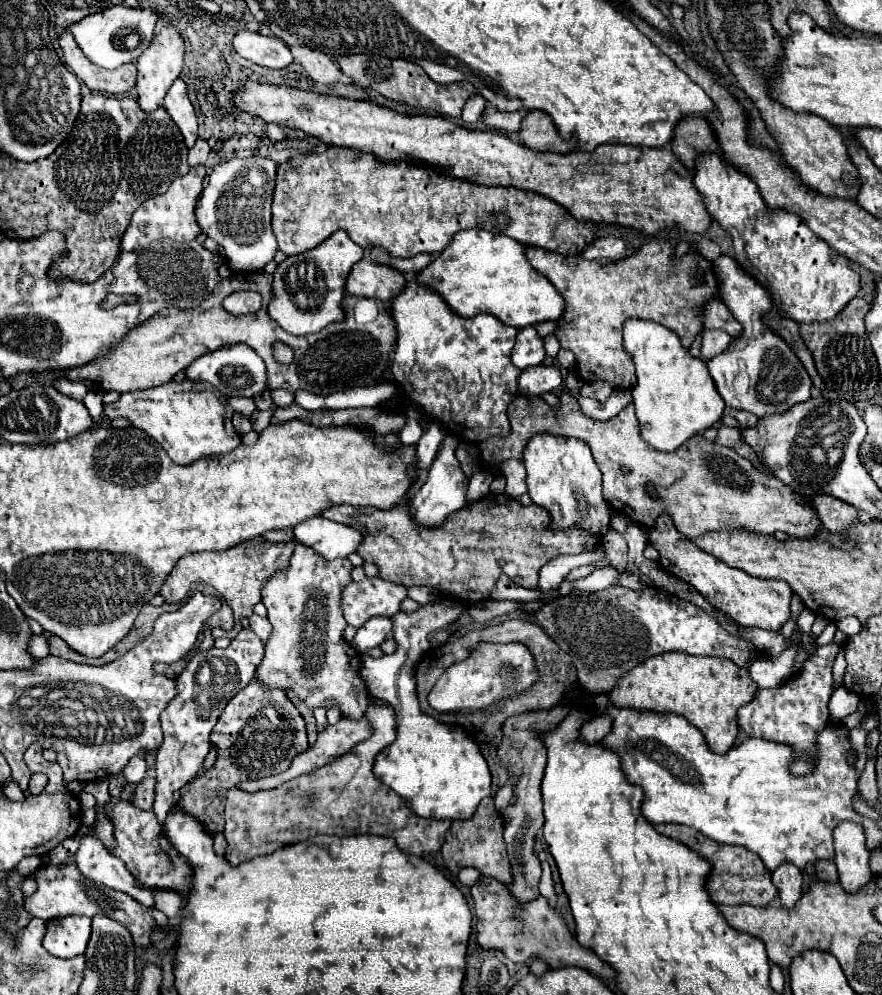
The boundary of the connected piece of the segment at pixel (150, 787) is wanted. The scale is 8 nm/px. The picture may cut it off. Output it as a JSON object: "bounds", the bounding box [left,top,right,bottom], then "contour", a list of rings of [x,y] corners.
{"bounds":[129,777,157,811],"contour":[[[145,777],[135,787],[129,803],[139,807],[139,809],[143,809],[143,811],[151,811],[153,809],[153,801],[155,801],[155,787],[157,787],[155,777]]]}

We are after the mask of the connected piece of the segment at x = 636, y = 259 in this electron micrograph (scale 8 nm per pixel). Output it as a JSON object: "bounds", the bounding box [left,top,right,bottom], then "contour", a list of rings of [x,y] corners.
{"bounds":[525,241,717,389],"contour":[[[649,241],[635,255],[607,265],[587,261],[581,255],[565,257],[537,247],[527,247],[525,251],[531,267],[563,293],[565,311],[557,321],[555,337],[563,349],[573,351],[579,377],[583,381],[607,381],[615,389],[631,389],[635,385],[635,367],[621,339],[621,323],[625,319],[647,319],[665,325],[675,331],[683,347],[689,349],[703,329],[699,305],[717,297],[711,261],[699,253],[689,253],[679,259],[673,255],[673,245],[665,241]]]}

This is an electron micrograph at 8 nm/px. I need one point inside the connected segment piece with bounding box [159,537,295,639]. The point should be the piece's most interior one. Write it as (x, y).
(238, 575)

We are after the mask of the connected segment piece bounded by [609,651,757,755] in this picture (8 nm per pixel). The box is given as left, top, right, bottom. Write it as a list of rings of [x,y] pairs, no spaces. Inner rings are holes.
[[[661,653],[655,657],[649,657],[645,663],[637,665],[631,669],[627,675],[619,679],[615,689],[609,693],[609,699],[617,707],[635,707],[635,709],[651,709],[651,711],[673,711],[683,715],[691,725],[695,725],[709,749],[717,755],[723,755],[729,751],[737,737],[737,709],[739,705],[751,701],[755,697],[757,685],[751,681],[749,671],[745,667],[737,667],[733,661],[727,659],[717,659],[717,657],[695,657],[695,655],[685,655],[685,653]]]

